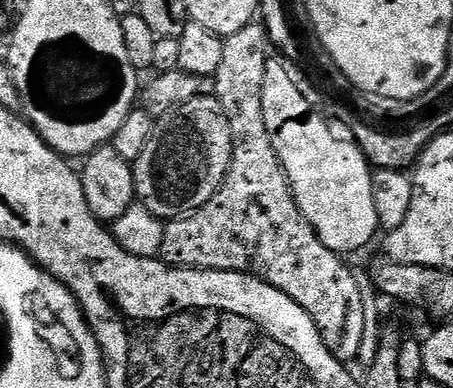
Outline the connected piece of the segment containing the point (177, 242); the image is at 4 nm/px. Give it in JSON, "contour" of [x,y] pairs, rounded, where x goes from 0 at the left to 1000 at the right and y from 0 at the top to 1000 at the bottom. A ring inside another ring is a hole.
{"contour":[[[558,59],[534,70],[517,90],[492,98],[490,162],[472,191],[472,247],[490,276],[512,340],[512,418],[503,448],[486,474],[483,492],[430,549],[413,559],[373,567],[362,582],[351,670],[402,693],[479,693],[501,704],[550,704],[572,714],[589,735],[603,735],[623,760],[640,760],[658,791],[667,791],[693,822],[711,863],[711,884],[742,923],[762,936],[788,928],[801,858],[799,765],[792,758],[788,711],[759,686],[753,655],[728,647],[702,616],[693,585],[667,554],[645,510],[645,487],[618,428],[587,317],[578,307],[578,214],[592,160],[592,95],[596,85],[581,62]]]}

